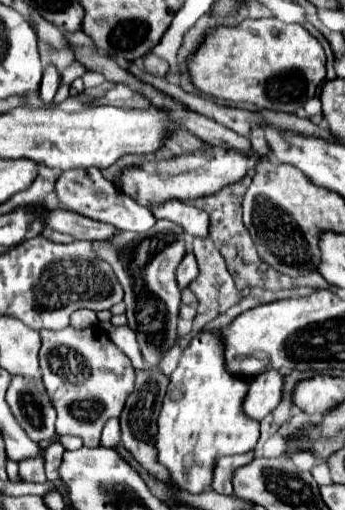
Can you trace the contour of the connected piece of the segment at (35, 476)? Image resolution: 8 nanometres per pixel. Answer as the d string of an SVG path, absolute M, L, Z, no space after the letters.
M36 456L32 460L22 460L20 462L20 476L24 482L46 482L44 458Z

